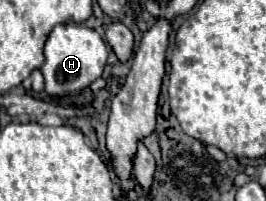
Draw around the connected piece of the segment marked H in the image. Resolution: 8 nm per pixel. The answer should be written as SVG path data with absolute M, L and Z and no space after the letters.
M74 23L56 25L46 39L44 65L40 67L44 75L44 83L46 83L46 93L54 97L80 93L102 75L106 59L108 59L106 43L94 29L84 27L84 25L74 25Z

